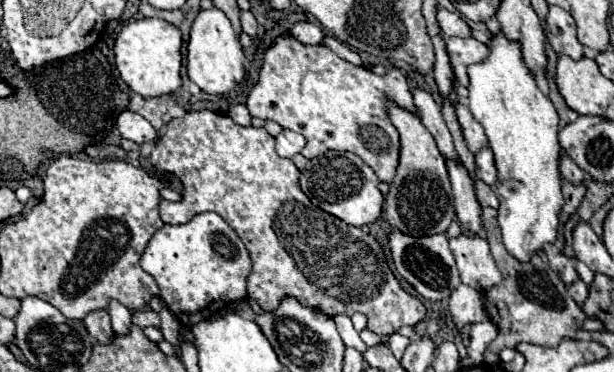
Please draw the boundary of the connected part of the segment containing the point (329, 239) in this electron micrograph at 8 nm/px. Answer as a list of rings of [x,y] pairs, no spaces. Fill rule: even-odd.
[[[212,110],[186,112],[182,118],[172,118],[152,154],[150,162],[162,174],[172,174],[182,182],[182,200],[160,200],[160,218],[166,224],[188,222],[194,214],[216,212],[220,214],[242,238],[252,258],[252,272],[246,280],[248,298],[256,300],[262,310],[274,310],[284,296],[294,296],[308,306],[318,306],[328,316],[362,312],[368,318],[368,330],[378,336],[392,334],[400,326],[416,326],[424,320],[424,304],[404,292],[394,278],[380,244],[364,230],[344,224],[334,216],[314,206],[298,186],[300,170],[288,158],[280,158],[274,150],[274,138],[264,128],[238,126],[230,116]]]

